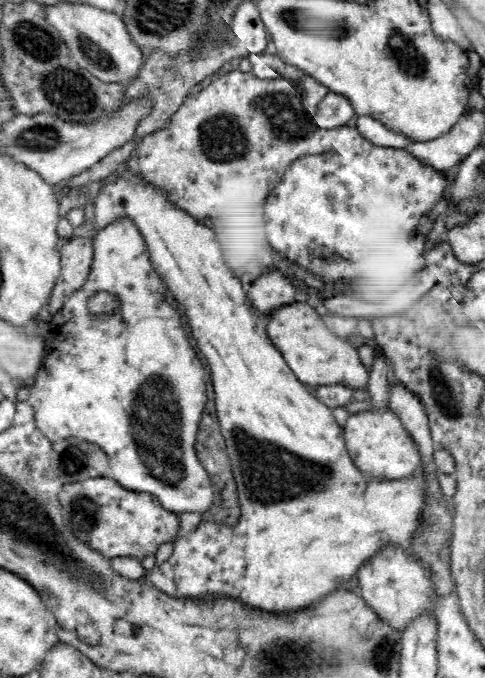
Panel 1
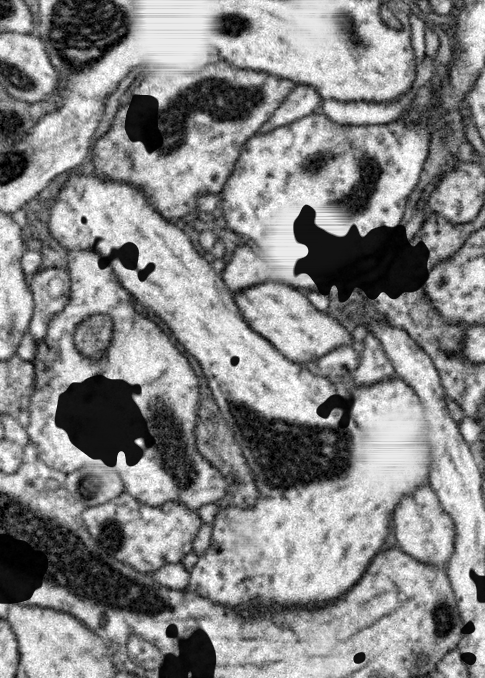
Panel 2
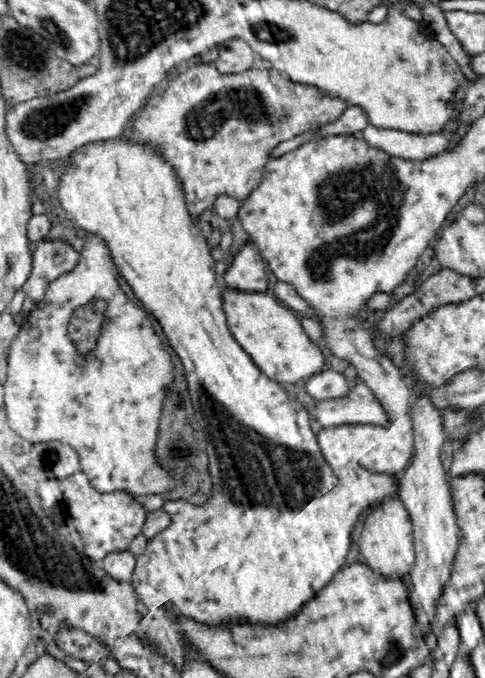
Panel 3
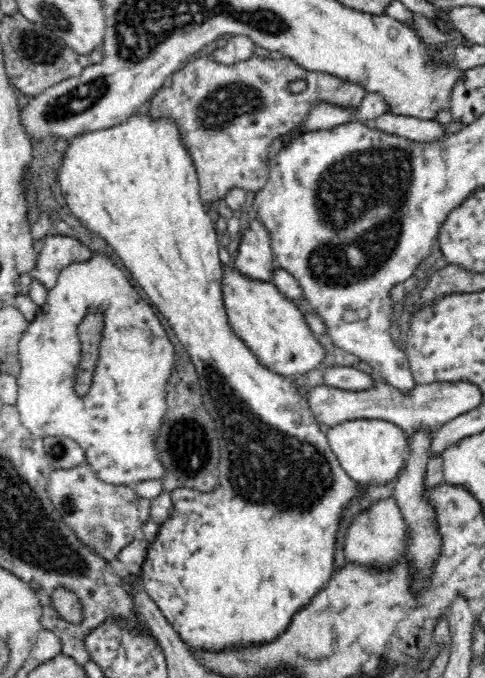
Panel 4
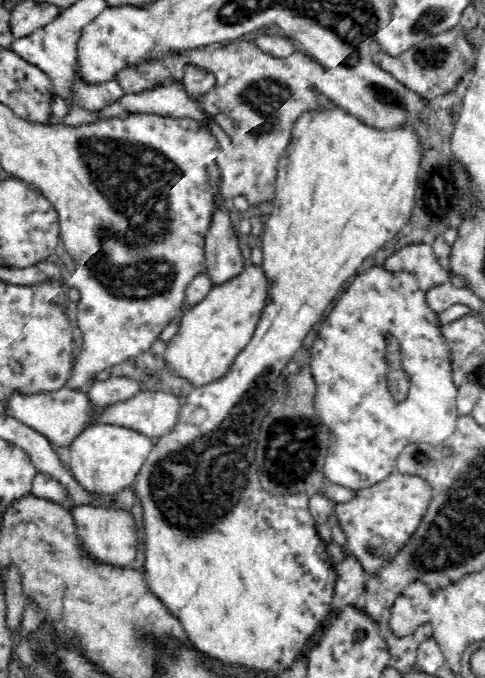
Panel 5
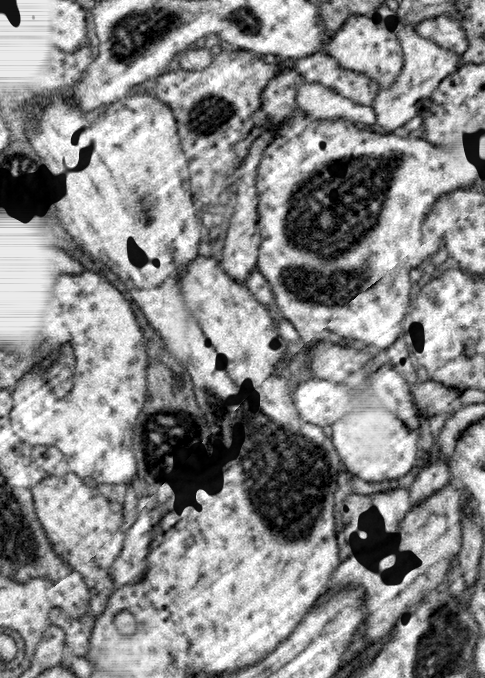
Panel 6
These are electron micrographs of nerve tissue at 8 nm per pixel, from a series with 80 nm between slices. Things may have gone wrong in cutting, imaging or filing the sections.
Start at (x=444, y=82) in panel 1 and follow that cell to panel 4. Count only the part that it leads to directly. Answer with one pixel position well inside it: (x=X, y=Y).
(x=155, y=20)

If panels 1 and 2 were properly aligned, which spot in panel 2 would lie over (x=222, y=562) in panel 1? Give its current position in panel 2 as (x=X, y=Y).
(x=257, y=552)

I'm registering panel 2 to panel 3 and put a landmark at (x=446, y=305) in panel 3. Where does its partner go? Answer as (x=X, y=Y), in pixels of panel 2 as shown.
(x=442, y=253)

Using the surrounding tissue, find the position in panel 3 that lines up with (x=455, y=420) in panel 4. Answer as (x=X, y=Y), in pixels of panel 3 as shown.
(x=465, y=412)

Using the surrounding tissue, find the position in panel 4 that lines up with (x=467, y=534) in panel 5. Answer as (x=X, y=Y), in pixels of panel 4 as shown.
(x=8, y=527)

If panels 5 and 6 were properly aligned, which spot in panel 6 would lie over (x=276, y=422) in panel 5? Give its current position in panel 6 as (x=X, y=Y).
(x=189, y=423)

